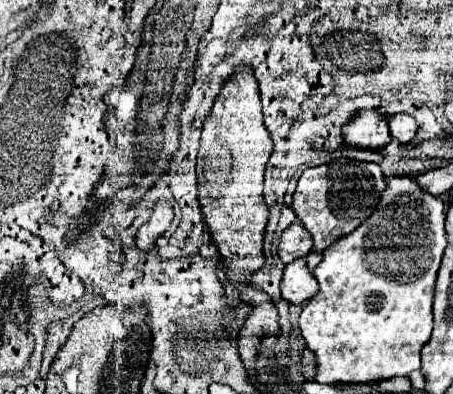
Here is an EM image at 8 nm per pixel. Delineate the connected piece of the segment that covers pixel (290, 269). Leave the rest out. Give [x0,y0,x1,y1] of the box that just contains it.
[281,258,319,304]

